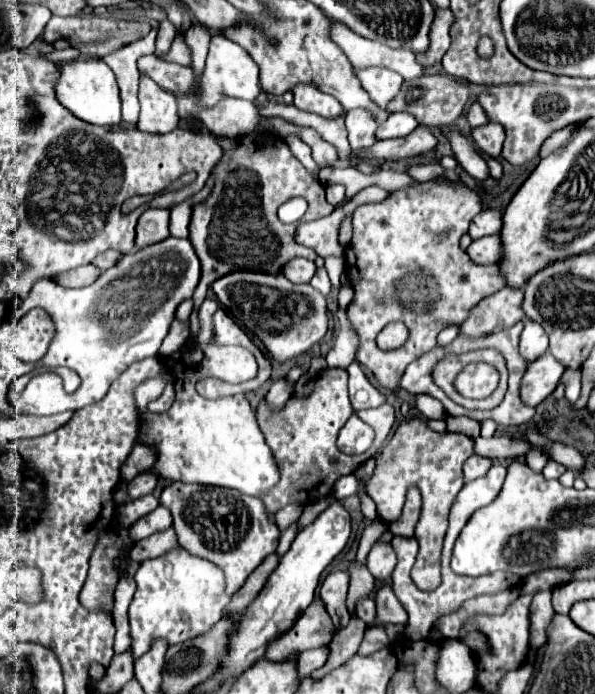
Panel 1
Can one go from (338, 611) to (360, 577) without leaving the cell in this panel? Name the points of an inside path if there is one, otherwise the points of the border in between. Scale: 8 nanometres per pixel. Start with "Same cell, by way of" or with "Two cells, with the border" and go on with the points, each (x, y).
Two cells, with the border (346, 570), (348, 574), (350, 574), (350, 585), (346, 596), (346, 606), (347, 609), (350, 611), (350, 614), (352, 615)

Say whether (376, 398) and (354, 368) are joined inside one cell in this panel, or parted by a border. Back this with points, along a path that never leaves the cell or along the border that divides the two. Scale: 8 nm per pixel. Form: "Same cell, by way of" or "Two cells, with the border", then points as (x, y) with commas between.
Same cell, by way of (364, 383)

